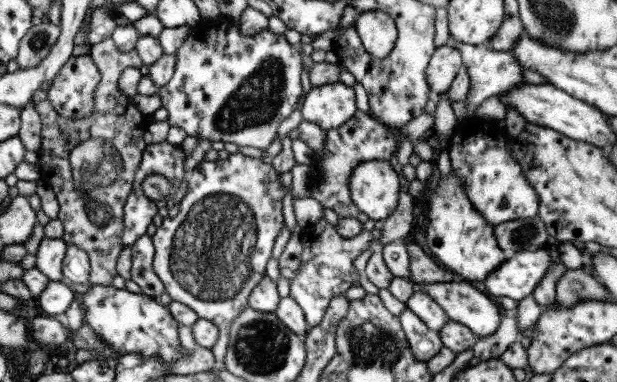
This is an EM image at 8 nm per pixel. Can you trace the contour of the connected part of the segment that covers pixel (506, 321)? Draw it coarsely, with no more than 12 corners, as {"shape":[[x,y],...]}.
{"shape":[[504,314],[492,334],[471,346],[473,360],[498,359],[516,340],[515,314]]}

